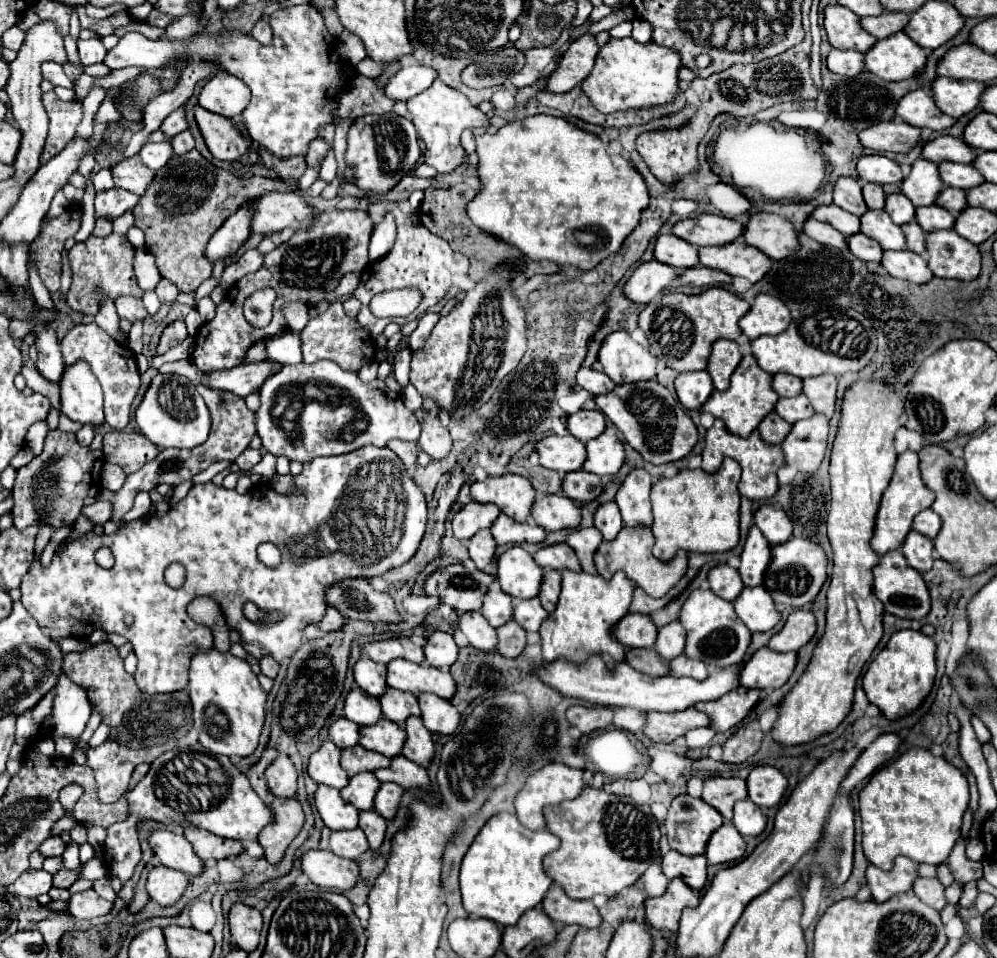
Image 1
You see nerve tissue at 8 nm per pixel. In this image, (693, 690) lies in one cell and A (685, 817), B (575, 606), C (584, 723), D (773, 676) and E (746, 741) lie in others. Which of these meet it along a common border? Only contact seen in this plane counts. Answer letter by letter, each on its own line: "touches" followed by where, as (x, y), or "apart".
A: apart
B: touches (587, 661)
C: touches (605, 706)
D: touches (739, 675)
E: apart

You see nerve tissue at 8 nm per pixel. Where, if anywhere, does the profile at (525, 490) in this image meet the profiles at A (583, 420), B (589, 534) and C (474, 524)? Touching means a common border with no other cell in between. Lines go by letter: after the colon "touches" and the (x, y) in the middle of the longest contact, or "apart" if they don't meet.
A: apart
B: apart
C: touches (488, 502)

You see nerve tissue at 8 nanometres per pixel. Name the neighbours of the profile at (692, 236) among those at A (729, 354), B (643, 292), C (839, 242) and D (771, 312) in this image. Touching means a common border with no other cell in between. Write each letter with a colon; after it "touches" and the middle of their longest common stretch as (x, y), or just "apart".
A: apart
B: apart
C: apart
D: apart

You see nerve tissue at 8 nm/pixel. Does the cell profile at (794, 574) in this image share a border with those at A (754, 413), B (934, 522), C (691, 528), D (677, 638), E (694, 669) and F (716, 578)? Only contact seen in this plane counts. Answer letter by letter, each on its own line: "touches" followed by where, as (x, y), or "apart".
A: apart
B: apart
C: apart
D: apart
E: apart
F: apart

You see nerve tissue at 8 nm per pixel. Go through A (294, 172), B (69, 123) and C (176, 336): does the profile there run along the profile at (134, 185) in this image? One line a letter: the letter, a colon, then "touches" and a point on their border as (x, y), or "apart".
A: apart
B: apart
C: apart

